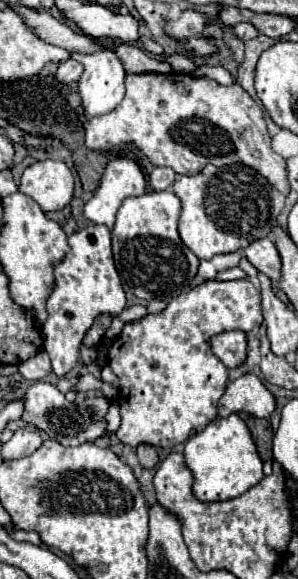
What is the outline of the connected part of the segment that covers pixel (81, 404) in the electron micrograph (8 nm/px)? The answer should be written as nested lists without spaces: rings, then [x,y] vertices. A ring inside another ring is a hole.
[[[38,381],[28,387],[24,399],[26,399],[26,409],[24,409],[22,419],[26,423],[32,423],[40,431],[44,431],[50,439],[58,441],[64,447],[92,443],[106,433],[106,415],[108,415],[110,399],[104,395],[102,397],[78,395],[76,401],[68,401],[52,383]]]

